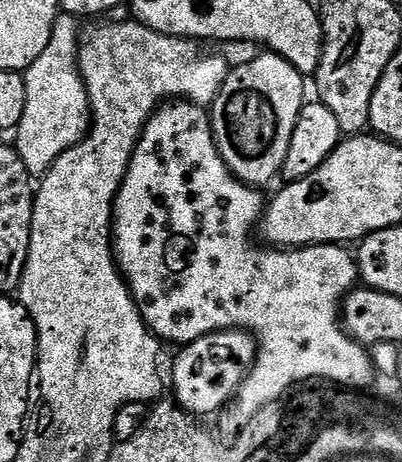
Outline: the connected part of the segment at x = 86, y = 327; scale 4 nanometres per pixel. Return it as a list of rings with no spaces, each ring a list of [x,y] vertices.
[[[129,19],[130,21],[122,21],[119,25],[102,25],[98,30],[95,31],[94,34],[91,35],[90,38],[87,39],[86,42],[81,42],[80,48],[77,50],[76,56],[78,58],[78,71],[79,74],[86,86],[86,93],[90,96],[90,111],[92,114],[92,120],[90,122],[90,132],[86,134],[86,138],[79,143],[76,147],[72,147],[67,151],[64,155],[60,155],[60,159],[56,159],[56,163],[53,165],[47,173],[41,178],[40,184],[37,186],[35,195],[34,195],[34,210],[32,211],[32,231],[30,232],[30,246],[28,247],[28,259],[26,260],[26,269],[22,273],[22,281],[18,284],[16,290],[17,300],[22,304],[27,313],[30,315],[30,320],[34,323],[34,330],[38,333],[38,359],[36,362],[36,389],[46,389],[46,401],[50,401],[50,405],[54,405],[54,417],[58,417],[58,421],[66,421],[66,425],[62,425],[62,429],[66,429],[66,434],[69,437],[78,437],[78,441],[81,446],[88,446],[93,443],[94,440],[97,439],[101,433],[106,433],[110,428],[114,425],[114,420],[118,417],[118,412],[121,411],[125,405],[134,405],[137,401],[150,401],[149,403],[154,403],[159,400],[158,397],[162,393],[162,381],[164,385],[164,377],[158,374],[158,348],[160,348],[159,342],[155,340],[152,336],[149,329],[146,327],[146,322],[142,320],[142,312],[138,310],[138,304],[134,301],[134,296],[130,294],[130,289],[126,285],[125,280],[115,262],[114,255],[112,252],[112,226],[114,223],[114,200],[116,199],[116,195],[120,191],[120,187],[124,183],[124,175],[128,171],[128,167],[130,166],[130,160],[132,159],[132,155],[134,154],[135,147],[138,146],[138,140],[142,138],[142,129],[144,126],[148,124],[150,121],[150,116],[155,113],[157,109],[165,102],[167,99],[189,99],[194,102],[196,105],[200,105],[203,107],[213,106],[214,100],[217,99],[219,91],[222,90],[222,84],[226,82],[226,75],[228,72],[228,66],[226,63],[225,56],[218,55],[218,57],[202,57],[202,53],[200,50],[199,42],[191,41],[184,37],[168,37],[162,33],[156,33],[149,29],[148,26],[139,23],[137,20]]]

